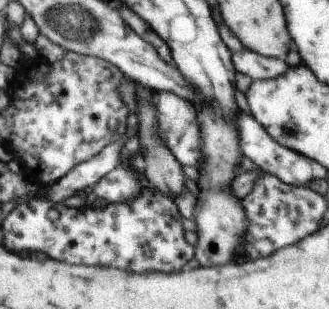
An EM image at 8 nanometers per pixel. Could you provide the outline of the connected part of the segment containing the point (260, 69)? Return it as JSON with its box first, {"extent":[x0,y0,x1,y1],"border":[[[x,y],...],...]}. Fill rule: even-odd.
{"extent":[233,49,289,80],"border":[[[245,49],[235,53],[233,58],[235,69],[252,80],[273,79],[289,67],[282,58],[265,57]]]}

